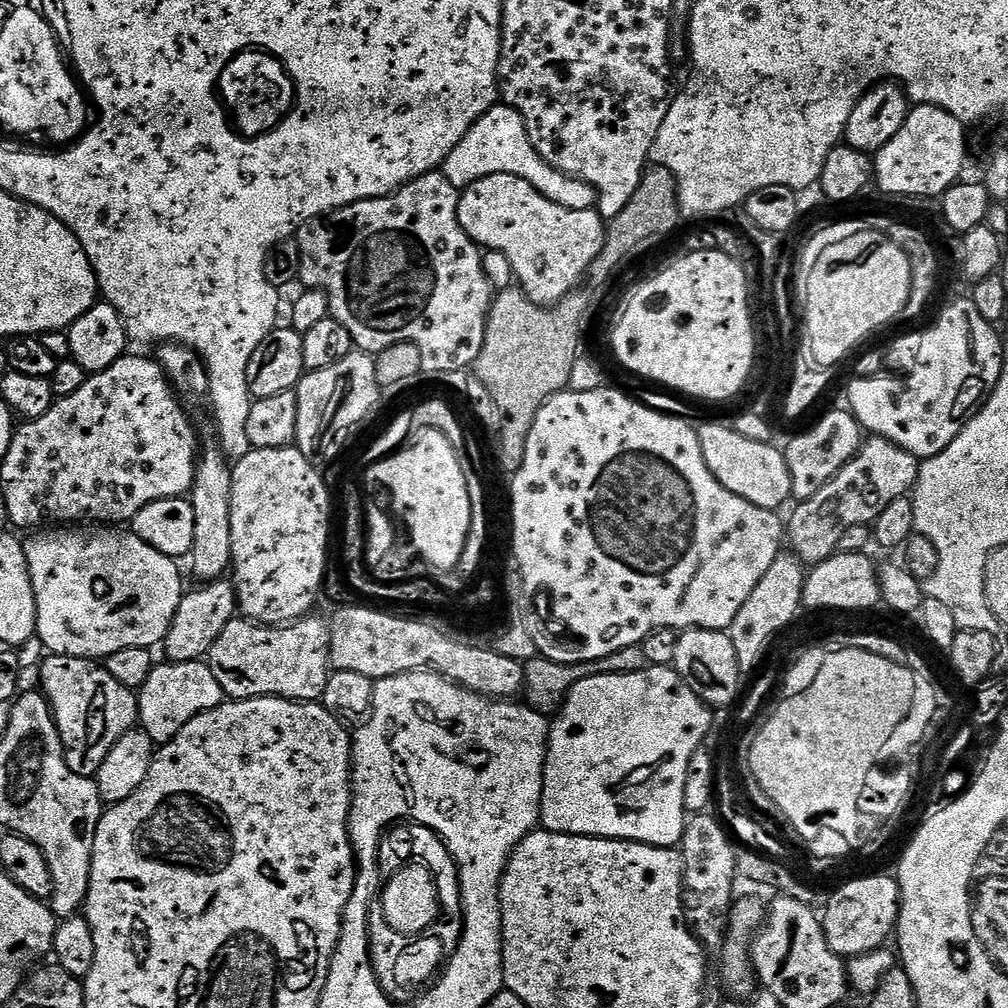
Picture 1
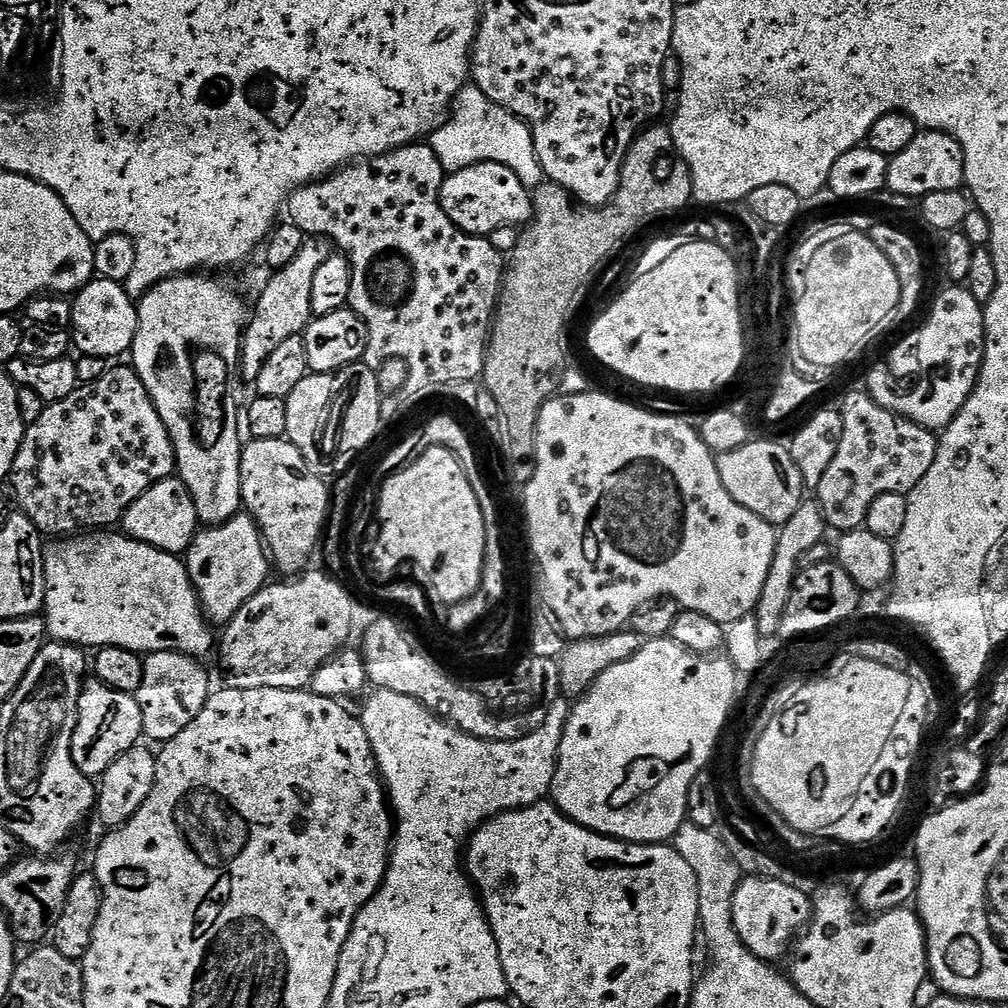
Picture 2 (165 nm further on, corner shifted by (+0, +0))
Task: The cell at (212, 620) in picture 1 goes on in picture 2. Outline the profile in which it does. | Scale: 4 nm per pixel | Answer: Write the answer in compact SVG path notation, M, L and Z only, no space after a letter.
M238 514L227 520L225 524L208 526L197 531L196 537L193 538L192 545L188 547L186 553L186 567L196 596L200 599L200 609L204 612L204 619L212 626L228 624L230 618L234 618L234 614L238 614L238 610L242 610L242 606L246 606L246 602L250 602L250 598L254 594L258 594L258 590L262 590L270 580L268 549L260 534L260 527L247 514Z

